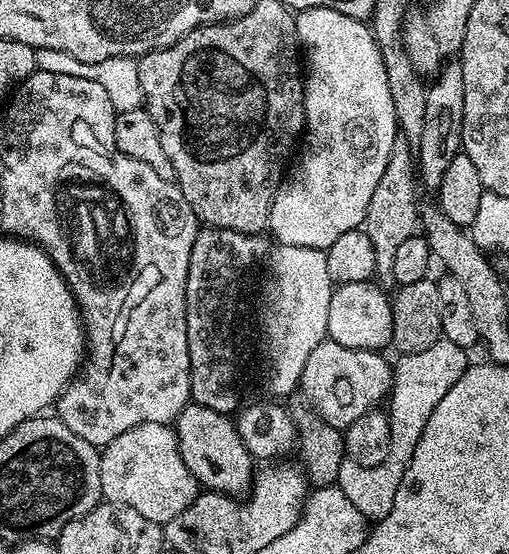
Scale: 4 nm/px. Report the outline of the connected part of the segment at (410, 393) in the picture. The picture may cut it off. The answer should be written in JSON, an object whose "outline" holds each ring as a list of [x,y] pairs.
{"outline":[[[442,338],[439,342],[435,342],[435,346],[427,346],[427,350],[406,352],[396,357],[398,360],[393,364],[393,387],[387,397],[393,447],[390,448],[387,458],[383,458],[383,462],[375,466],[363,466],[348,458],[343,462],[343,466],[339,466],[336,487],[341,488],[343,494],[347,494],[347,498],[366,520],[376,522],[391,514],[391,506],[395,506],[395,494],[399,491],[399,482],[403,482],[403,470],[411,462],[415,446],[419,446],[419,438],[423,438],[423,426],[427,426],[427,418],[431,418],[431,413],[435,411],[435,406],[439,406],[443,394],[447,394],[447,390],[451,390],[451,386],[455,386],[455,382],[459,382],[461,375],[469,369],[471,363],[469,355],[466,349],[455,346],[455,342]]]}

